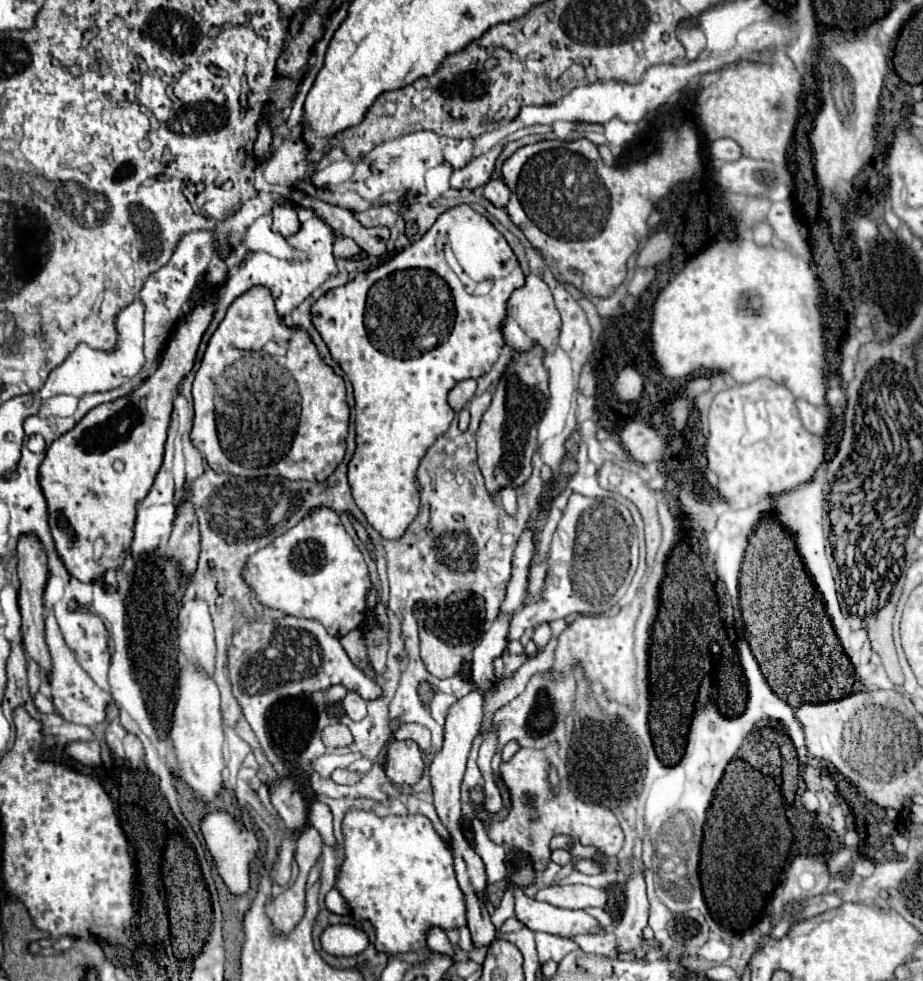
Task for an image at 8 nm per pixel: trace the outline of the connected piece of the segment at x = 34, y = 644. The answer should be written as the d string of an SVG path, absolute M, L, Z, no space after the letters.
M21 537L17 545L17 557L19 557L19 579L21 579L21 591L19 591L19 609L21 609L21 633L23 633L23 645L29 655L39 665L39 671L45 673L47 677L51 675L51 659L49 659L49 649L45 645L45 635L43 635L43 621L45 621L45 609L43 609L43 583L47 577L47 555L45 549L41 547L39 539L35 537Z

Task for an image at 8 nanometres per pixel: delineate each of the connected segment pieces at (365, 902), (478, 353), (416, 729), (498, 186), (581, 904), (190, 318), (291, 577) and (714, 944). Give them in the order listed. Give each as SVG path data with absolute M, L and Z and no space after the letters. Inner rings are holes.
M351 807L343 817L345 859L335 875L335 889L349 903L355 921L369 921L375 927L375 947L387 955L409 953L425 949L427 933L433 927L443 931L461 929L467 925L465 895L459 889L453 869L453 851L437 835L431 821L425 815L411 817L377 817L373 811Z
M455 205L447 209L437 217L423 239L385 261L375 269L357 275L347 285L327 291L311 307L311 321L327 343L331 357L339 363L353 385L357 429L357 451L349 463L349 485L353 499L373 529L377 529L385 539L399 539L419 511L419 485L415 481L419 461L437 437L449 429L455 417L455 411L447 405L447 393L463 379L477 379L489 373L497 361L503 349L501 323L505 319L505 307L511 293L523 287L525 275L503 235L469 205ZM445 237L453 245L451 249L455 255L465 255L465 271L473 275L473 279L493 283L487 295L475 297L465 291L465 285L445 263ZM449 291L455 299L453 327Z
M411 723L411 725L401 725L401 727L394 732L394 737L399 741L409 739L415 741L423 753L427 753L427 751L431 749L431 733L429 733L429 729L423 727L423 725L415 725L415 723Z
M491 179L485 187L483 187L483 197L487 201L491 201L495 207L505 207L509 203L509 187L503 183L503 179Z
M555 885L541 889L537 893L537 900L547 901L555 907L565 909L587 909L587 907L605 907L607 893L585 885L567 885L567 887Z
M201 287L201 291L203 295L197 297L195 307L187 315L185 323L179 325L175 339L167 345L167 351L163 353L157 371L147 381L143 381L133 393L89 411L71 431L67 431L57 441L53 441L53 445L47 449L47 457L39 467L39 483L47 499L49 527L55 543L55 551L63 561L67 573L81 583L93 583L103 579L107 571L115 571L123 567L125 557L129 555L133 541L133 525L137 517L137 503L149 493L153 479L163 461L173 399L177 395L181 379L193 367L199 341L215 311L217 293L207 295L205 287ZM115 463L121 463L121 469L115 469Z
M317 509L271 545L255 551L241 577L261 605L285 615L315 619L337 639L365 625L367 593L371 591L367 563L331 509Z
M709 939L703 947L697 949L697 955L707 961L713 961L713 963L723 963L729 959L731 947L727 943L723 943L721 939Z

